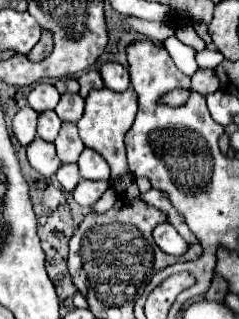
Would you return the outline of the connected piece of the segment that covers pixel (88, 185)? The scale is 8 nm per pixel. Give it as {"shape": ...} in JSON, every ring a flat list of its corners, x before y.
{"shape":[[81,179,79,185,73,191,73,197,75,197,75,201,79,205,93,207,107,189,109,189,109,181,87,181,87,179]]}

